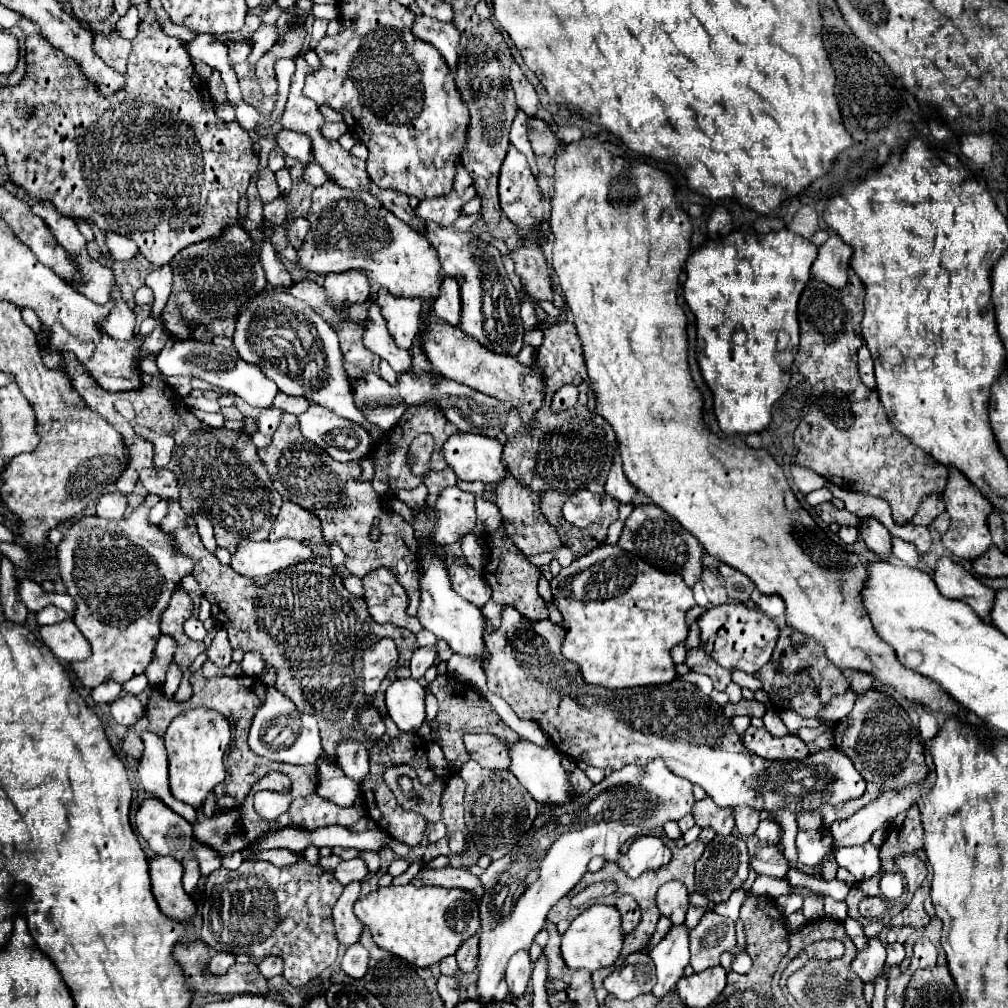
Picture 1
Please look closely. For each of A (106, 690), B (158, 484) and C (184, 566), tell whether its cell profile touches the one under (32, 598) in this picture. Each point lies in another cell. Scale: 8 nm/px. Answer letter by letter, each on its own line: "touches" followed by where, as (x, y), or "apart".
A: apart
B: apart
C: touches (74, 602)

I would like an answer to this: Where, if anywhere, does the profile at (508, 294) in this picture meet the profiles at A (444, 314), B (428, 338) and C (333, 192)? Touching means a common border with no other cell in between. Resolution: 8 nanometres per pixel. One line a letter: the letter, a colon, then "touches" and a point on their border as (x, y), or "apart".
A: touches (459, 294)
B: touches (483, 345)
C: touches (436, 253)

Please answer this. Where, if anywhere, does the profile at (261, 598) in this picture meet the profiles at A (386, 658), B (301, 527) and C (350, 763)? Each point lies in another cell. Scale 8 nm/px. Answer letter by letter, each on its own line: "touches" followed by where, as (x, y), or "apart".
A: touches (363, 653)
B: apart
C: touches (339, 741)

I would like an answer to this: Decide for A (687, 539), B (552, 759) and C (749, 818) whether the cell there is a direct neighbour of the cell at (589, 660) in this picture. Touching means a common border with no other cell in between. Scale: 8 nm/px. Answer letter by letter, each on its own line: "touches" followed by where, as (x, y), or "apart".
A: touches (654, 566)
B: apart
C: apart

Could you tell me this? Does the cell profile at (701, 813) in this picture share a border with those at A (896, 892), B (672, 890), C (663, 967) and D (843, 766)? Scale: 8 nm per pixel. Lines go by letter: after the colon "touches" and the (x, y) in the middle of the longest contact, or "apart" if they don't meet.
A: apart
B: apart
C: apart
D: touches (718, 804)

